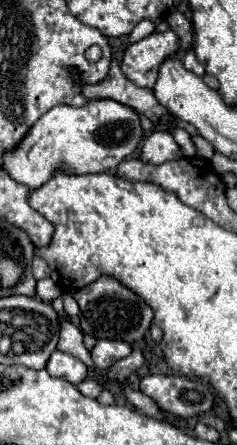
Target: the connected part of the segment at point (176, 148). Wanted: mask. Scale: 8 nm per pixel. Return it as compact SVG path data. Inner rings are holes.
M168 131L152 133L146 137L142 147L142 161L160 165L164 161L174 161L176 157L182 157L182 149Z

